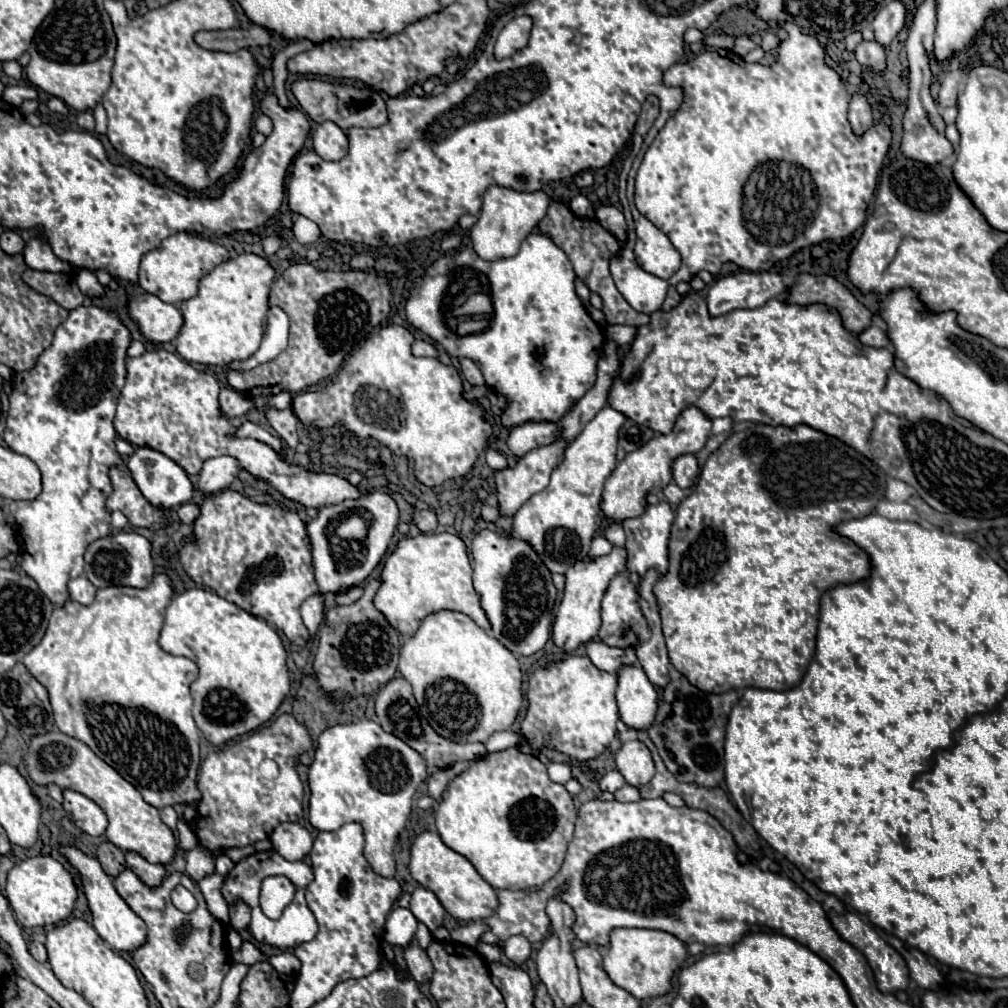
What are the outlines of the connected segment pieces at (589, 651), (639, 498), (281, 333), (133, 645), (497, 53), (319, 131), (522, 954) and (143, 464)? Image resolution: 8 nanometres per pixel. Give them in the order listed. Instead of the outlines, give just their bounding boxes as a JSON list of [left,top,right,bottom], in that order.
[[586,640,638,674],[600,408,712,522],[230,310,288,370],[22,574,200,808],[494,16,532,60],[312,122,348,160],[504,936,532,964],[128,446,194,510]]

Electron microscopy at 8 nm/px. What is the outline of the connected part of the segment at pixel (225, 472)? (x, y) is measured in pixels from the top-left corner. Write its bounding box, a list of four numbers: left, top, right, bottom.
[198,456,240,494]

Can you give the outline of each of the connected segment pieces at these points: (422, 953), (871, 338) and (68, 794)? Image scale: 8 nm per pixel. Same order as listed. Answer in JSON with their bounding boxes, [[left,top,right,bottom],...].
[[402,942,430,982],[858,326,890,348],[62,790,108,836]]

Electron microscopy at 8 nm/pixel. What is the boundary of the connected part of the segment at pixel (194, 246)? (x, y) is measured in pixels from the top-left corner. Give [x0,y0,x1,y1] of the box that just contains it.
[138,232,230,304]

